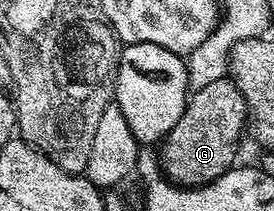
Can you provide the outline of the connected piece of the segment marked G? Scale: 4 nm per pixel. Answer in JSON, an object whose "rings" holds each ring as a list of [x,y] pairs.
{"rings":[[[217,76],[201,87],[197,87],[190,95],[187,104],[184,106],[182,116],[178,118],[174,128],[167,131],[166,142],[162,150],[162,164],[160,170],[163,177],[178,187],[192,189],[205,186],[206,183],[220,178],[225,172],[231,169],[236,160],[236,152],[242,134],[242,128],[246,126],[248,109],[239,88],[226,76]]]}

